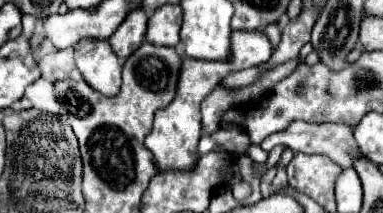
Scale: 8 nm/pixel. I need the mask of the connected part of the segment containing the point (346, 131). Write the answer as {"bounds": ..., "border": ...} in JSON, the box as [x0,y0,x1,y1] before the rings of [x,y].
{"bounds":[261,120,363,168],"border":[[[297,120],[297,122],[289,124],[289,128],[285,128],[281,132],[275,132],[275,134],[267,136],[261,142],[261,148],[265,152],[273,150],[275,146],[289,146],[293,152],[303,152],[303,154],[325,154],[335,164],[339,164],[341,168],[351,168],[353,162],[363,156],[359,146],[357,146],[357,142],[355,142],[355,138],[353,138],[353,126],[341,124],[341,122],[321,122],[321,124],[315,124],[315,122]]]}

